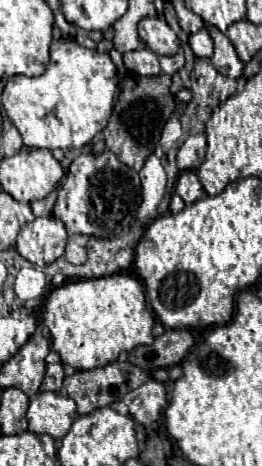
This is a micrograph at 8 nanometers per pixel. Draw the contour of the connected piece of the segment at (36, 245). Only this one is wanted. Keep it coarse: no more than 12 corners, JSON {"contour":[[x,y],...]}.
{"contour":[[42,216],[22,226],[16,250],[34,266],[64,254],[64,222]]}

